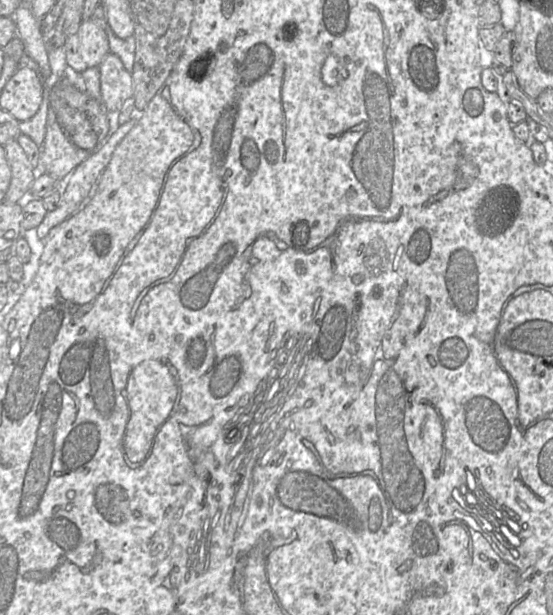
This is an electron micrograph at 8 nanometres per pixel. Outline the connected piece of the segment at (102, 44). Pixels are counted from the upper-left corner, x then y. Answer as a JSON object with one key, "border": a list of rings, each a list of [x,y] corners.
{"border":[[[90,19],[82,20],[77,31],[65,42],[66,63],[78,73],[99,66],[109,51],[109,40],[103,28]]]}

